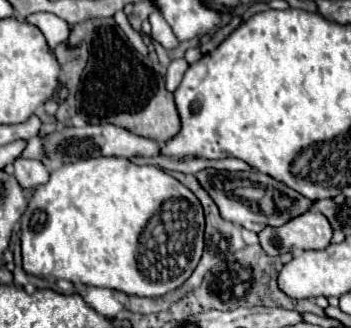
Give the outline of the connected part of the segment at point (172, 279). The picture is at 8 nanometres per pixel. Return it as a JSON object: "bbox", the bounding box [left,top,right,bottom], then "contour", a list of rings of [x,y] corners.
{"bbox":[22,157,204,297],"contour":[[[94,157],[94,159],[62,165],[60,169],[50,173],[48,183],[40,185],[32,193],[32,199],[30,199],[30,203],[22,215],[22,259],[24,259],[26,273],[36,275],[36,277],[50,275],[56,279],[68,279],[72,283],[106,287],[106,289],[114,289],[114,291],[124,291],[128,295],[162,297],[168,291],[174,291],[196,269],[200,255],[202,255],[202,247],[204,247],[204,215],[202,215],[202,205],[196,199],[196,195],[188,187],[184,187],[180,181],[176,181],[172,175],[162,171],[160,167],[154,167],[154,165],[138,167],[124,157]]]}

